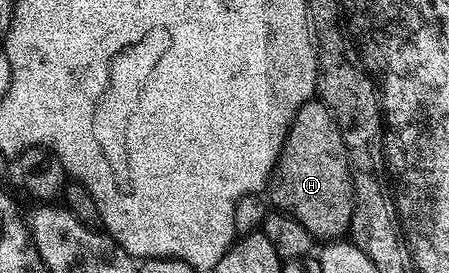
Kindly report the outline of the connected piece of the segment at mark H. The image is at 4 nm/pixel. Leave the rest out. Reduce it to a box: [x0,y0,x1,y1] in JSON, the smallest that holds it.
[269,99,353,243]

